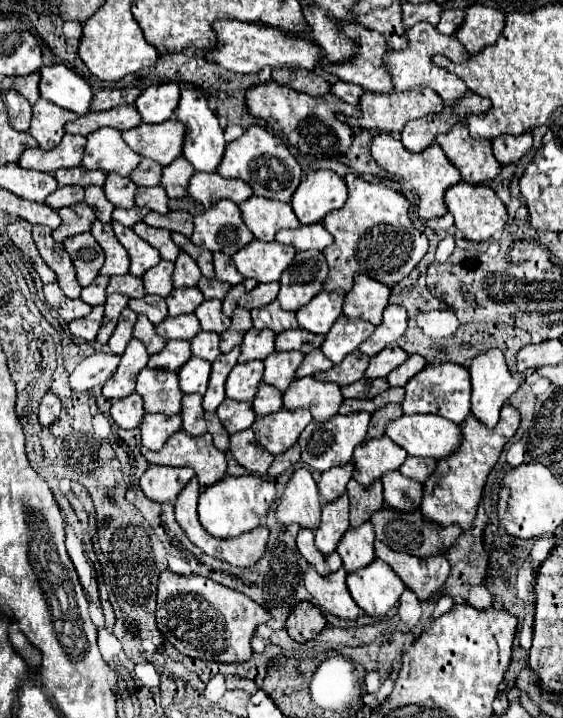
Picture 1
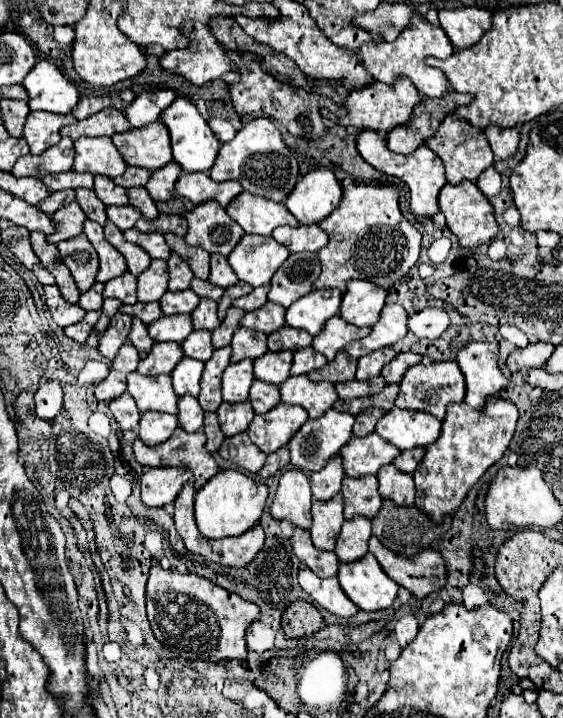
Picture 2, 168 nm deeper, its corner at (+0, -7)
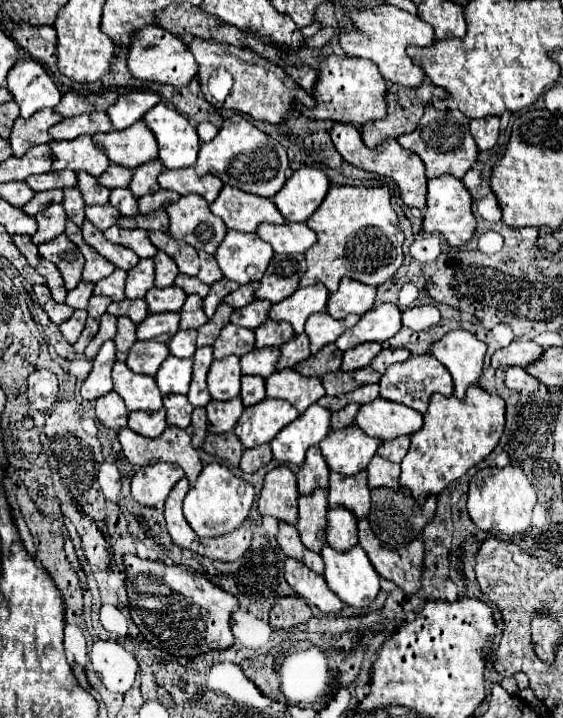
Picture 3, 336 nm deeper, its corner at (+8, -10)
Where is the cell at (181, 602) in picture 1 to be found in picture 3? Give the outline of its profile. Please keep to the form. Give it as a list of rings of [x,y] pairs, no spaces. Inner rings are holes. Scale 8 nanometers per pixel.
[[[127,554],[127,596],[131,618],[139,626],[145,640],[173,656],[195,658],[211,650],[225,650],[233,646],[231,614],[239,608],[233,594],[219,590],[207,578],[191,568],[167,566],[165,562],[141,560]]]

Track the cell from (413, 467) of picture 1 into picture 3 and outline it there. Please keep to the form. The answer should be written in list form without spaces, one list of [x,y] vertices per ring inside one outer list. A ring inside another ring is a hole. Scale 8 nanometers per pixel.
[[[395,438],[395,442],[383,442],[383,446],[377,450],[377,454],[385,460],[401,464],[401,460],[407,454],[409,446],[411,446],[409,438]]]

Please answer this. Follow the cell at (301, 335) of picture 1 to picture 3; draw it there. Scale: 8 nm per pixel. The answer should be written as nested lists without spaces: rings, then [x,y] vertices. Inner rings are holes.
[[[267,320],[267,322],[263,322],[263,326],[259,326],[255,330],[255,346],[257,348],[263,348],[263,346],[279,348],[293,338],[295,338],[295,332],[291,330],[291,324],[287,324],[287,322]]]

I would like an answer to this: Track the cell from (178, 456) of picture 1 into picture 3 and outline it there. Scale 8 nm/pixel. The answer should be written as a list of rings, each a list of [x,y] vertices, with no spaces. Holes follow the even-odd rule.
[[[169,426],[163,436],[147,440],[133,430],[123,428],[119,430],[119,442],[123,446],[125,458],[133,466],[145,466],[147,462],[179,464],[185,470],[191,488],[195,486],[195,480],[203,470],[203,464],[197,456],[197,450],[191,446],[191,434],[187,430]]]

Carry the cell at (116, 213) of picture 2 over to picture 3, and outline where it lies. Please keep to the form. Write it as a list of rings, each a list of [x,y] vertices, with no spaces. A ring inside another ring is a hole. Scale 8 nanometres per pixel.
[[[105,204],[105,206],[85,206],[85,216],[89,222],[93,222],[93,226],[97,226],[99,230],[107,230],[111,226],[115,226],[121,218],[119,210],[115,210],[113,206]]]

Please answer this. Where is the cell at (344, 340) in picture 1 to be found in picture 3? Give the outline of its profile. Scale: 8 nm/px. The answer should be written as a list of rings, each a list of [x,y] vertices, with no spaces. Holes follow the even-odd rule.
[[[327,312],[313,314],[305,324],[305,334],[311,340],[311,354],[317,354],[325,344],[335,342],[341,334],[351,330],[359,322],[359,316],[351,314],[343,322],[331,318]]]

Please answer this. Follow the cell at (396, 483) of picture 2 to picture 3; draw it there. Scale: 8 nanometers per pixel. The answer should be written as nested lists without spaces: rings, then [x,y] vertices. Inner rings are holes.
[[[375,456],[371,460],[371,464],[367,466],[367,474],[369,474],[369,488],[391,488],[391,490],[399,490],[399,464],[387,462],[379,456]]]

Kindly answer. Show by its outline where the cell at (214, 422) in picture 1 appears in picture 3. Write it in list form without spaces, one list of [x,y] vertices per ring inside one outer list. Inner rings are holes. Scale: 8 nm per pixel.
[[[195,408],[193,410],[193,422],[191,422],[191,432],[193,432],[193,446],[199,450],[205,442],[207,436],[207,414],[205,408]]]

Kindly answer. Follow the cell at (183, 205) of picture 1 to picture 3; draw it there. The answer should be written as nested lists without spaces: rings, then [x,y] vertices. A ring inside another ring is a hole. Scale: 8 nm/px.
[[[159,190],[159,192],[155,192],[155,194],[147,194],[147,196],[143,196],[143,198],[137,200],[137,202],[139,202],[139,212],[151,214],[151,212],[155,212],[155,210],[163,210],[163,208],[167,208],[171,202],[175,202],[177,198],[181,198],[181,196],[175,194],[175,192],[171,192],[171,190]]]

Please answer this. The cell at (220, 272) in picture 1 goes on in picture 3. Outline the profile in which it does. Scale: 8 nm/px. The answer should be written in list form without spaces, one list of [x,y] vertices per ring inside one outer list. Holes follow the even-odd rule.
[[[199,252],[199,262],[201,262],[201,270],[199,270],[199,276],[197,276],[197,278],[199,278],[203,284],[211,286],[211,284],[215,284],[215,282],[219,282],[219,280],[223,278],[223,272],[221,272],[221,268],[217,266],[215,256],[211,256],[211,254],[207,254],[207,252]]]

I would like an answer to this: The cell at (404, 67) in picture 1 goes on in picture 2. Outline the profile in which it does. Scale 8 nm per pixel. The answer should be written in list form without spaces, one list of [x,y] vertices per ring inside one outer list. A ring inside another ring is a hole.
[[[413,15],[409,25],[401,31],[401,35],[393,41],[393,43],[367,43],[361,49],[361,59],[363,65],[367,67],[367,71],[383,83],[393,83],[395,77],[405,75],[413,81],[413,85],[417,87],[417,91],[425,97],[443,97],[449,93],[449,83],[443,75],[443,71],[425,65],[425,57],[433,55],[433,57],[447,57],[453,53],[451,41],[447,39],[445,31],[437,25],[431,25],[427,19]]]

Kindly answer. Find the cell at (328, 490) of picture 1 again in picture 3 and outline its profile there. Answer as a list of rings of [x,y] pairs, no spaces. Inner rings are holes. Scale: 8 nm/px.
[[[313,446],[311,450],[307,450],[307,460],[303,464],[303,468],[299,468],[297,472],[297,486],[299,486],[299,494],[313,494],[313,490],[317,488],[327,488],[329,486],[329,466],[319,450],[319,446]]]

